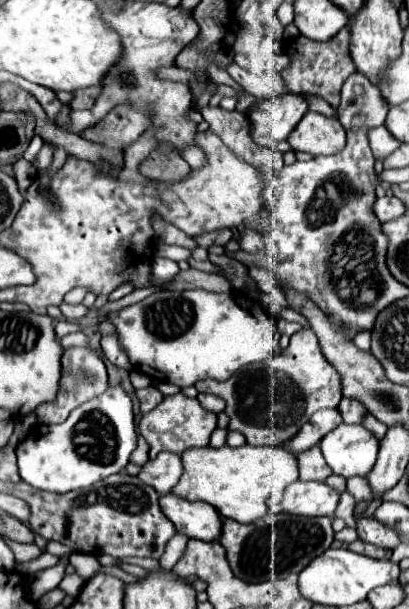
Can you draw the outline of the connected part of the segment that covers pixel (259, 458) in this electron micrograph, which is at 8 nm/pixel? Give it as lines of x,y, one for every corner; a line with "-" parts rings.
202,447
182,453
184,473
172,493
188,501
206,501
218,509
220,515
238,523
254,523
266,515
282,513
284,489
298,481
296,455
282,447

